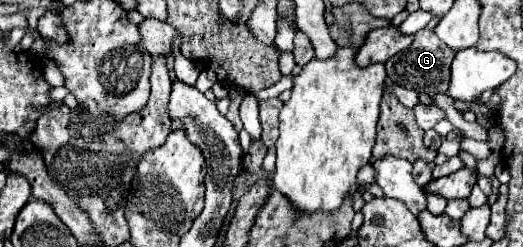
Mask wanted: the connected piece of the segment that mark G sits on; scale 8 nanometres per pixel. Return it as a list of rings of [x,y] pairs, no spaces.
[[[424,28],[420,32],[414,34],[414,42],[394,54],[388,62],[386,62],[386,72],[388,72],[388,78],[404,88],[412,88],[416,92],[422,92],[422,94],[436,94],[436,92],[446,92],[448,88],[448,82],[450,82],[450,64],[452,64],[452,58],[454,58],[454,50],[448,48],[432,30]]]

